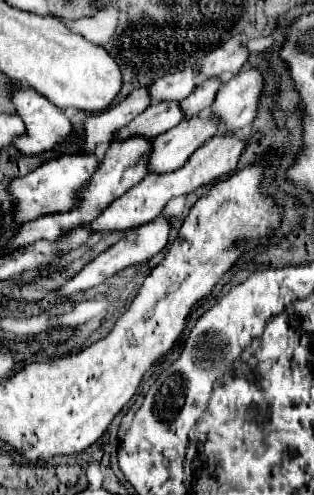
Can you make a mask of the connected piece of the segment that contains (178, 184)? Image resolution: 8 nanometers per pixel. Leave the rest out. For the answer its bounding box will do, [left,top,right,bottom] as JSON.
[90,138,244,234]

